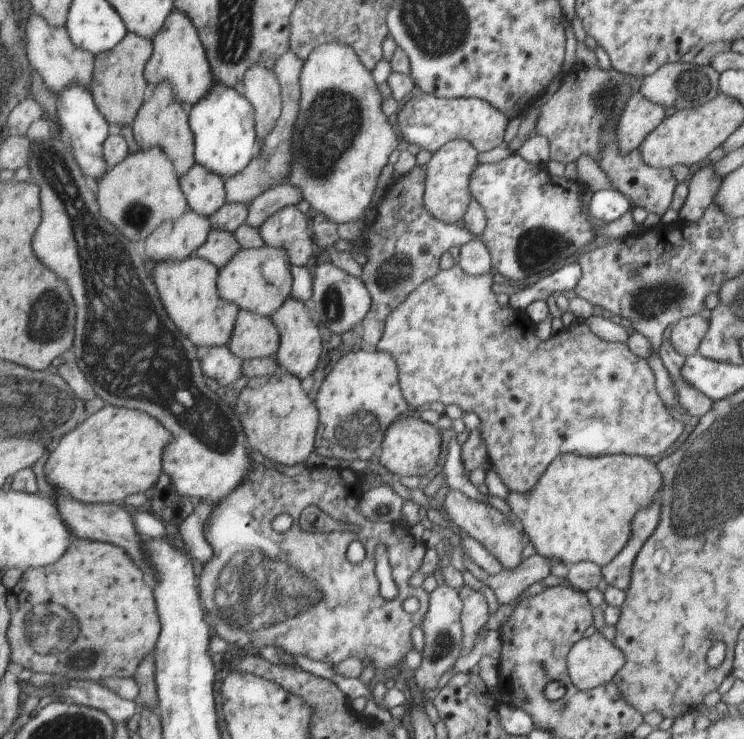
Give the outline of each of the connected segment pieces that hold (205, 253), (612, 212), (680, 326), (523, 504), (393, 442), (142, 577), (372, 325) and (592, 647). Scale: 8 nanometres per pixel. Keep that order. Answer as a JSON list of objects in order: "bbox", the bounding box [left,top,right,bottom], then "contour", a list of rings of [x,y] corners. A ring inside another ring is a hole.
[{"bbox":[198,228,242,270],"contour":[[[213,228],[211,237],[198,254],[200,258],[214,262],[221,270],[232,262],[232,258],[235,258],[242,248],[236,233],[222,228]]]},{"bbox":[590,189,630,222],"contour":[[[603,189],[593,193],[590,201],[590,216],[600,222],[614,222],[630,210],[629,198],[616,189]]]},{"bbox":[669,315,710,357],"contour":[[[692,315],[673,326],[669,340],[674,350],[682,356],[689,357],[698,352],[708,332],[710,332],[710,320],[700,315]]]},{"bbox":[508,453,664,567],"contour":[[[566,453],[560,455],[548,466],[546,473],[530,490],[530,493],[508,492],[508,504],[512,516],[523,530],[526,541],[532,542],[538,554],[556,558],[566,566],[582,561],[590,561],[599,567],[610,565],[616,556],[627,546],[631,537],[631,524],[636,514],[656,500],[661,502],[664,475],[656,458],[640,455],[582,456]]]},{"bbox":[380,416,440,476],"contour":[[[416,416],[396,419],[387,428],[383,449],[380,450],[381,466],[398,476],[425,476],[438,464],[440,456],[440,432]]]},{"bbox":[8,537,163,681],"contour":[[[75,537],[71,549],[68,550],[68,558],[64,558],[64,562],[56,562],[54,565],[25,571],[22,579],[8,594],[8,606],[12,610],[10,642],[12,642],[15,667],[32,670],[36,669],[36,666],[40,666],[40,662],[36,660],[36,650],[40,650],[40,654],[45,656],[62,653],[62,656],[58,658],[60,664],[56,664],[56,668],[60,670],[61,675],[64,675],[64,672],[70,672],[72,662],[74,662],[74,680],[99,681],[110,678],[110,676],[134,677],[138,666],[148,656],[157,652],[163,634],[163,620],[158,612],[154,588],[150,590],[150,584],[146,580],[146,572],[128,556],[128,552],[124,552],[122,546],[116,546],[114,543],[104,544],[104,541],[90,540],[90,538]],[[59,604],[70,608],[78,616],[78,620],[84,624],[86,632],[82,634],[82,638],[78,638],[78,642],[74,646],[70,646],[70,641],[67,638],[62,638],[62,634],[58,634],[58,629],[62,627],[61,620],[52,618],[54,616],[52,612],[54,612],[61,619],[76,621],[74,614]],[[28,612],[33,613],[32,616],[36,624],[36,629],[29,636],[32,638],[32,646],[36,646],[36,650],[30,646],[30,642],[26,638],[26,614]],[[86,652],[90,652],[88,658],[98,668],[86,668],[86,662],[88,662]]]},{"bbox":[309,164,479,346],"contour":[[[416,164],[408,173],[393,180],[381,196],[380,202],[372,210],[368,210],[368,212],[375,211],[374,218],[368,223],[365,218],[364,222],[362,220],[352,220],[352,222],[344,223],[330,222],[322,214],[317,213],[309,217],[310,233],[318,247],[328,250],[328,248],[334,247],[339,240],[345,240],[350,244],[362,240],[362,252],[367,257],[367,261],[364,263],[361,278],[366,283],[372,299],[371,313],[362,322],[364,329],[362,339],[364,339],[364,342],[372,344],[372,346],[379,344],[379,340],[383,337],[384,329],[387,326],[387,318],[407,300],[407,297],[411,296],[412,290],[416,290],[423,282],[426,282],[429,278],[434,278],[440,270],[444,270],[444,258],[448,258],[448,254],[452,254],[452,246],[461,247],[470,240],[479,240],[478,236],[474,236],[466,228],[442,222],[431,214],[423,202],[423,194],[426,192],[425,176],[426,164]]]},{"bbox":[567,631,626,690],"contour":[[[600,631],[582,638],[567,656],[567,670],[578,690],[595,689],[609,683],[626,664],[623,651],[612,646]]]}]

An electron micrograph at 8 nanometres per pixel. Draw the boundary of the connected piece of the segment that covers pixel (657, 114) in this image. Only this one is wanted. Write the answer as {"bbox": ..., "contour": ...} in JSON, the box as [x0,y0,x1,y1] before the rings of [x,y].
{"bbox":[616,92,667,154],"contour":[[[640,92],[632,96],[624,108],[624,114],[620,116],[620,124],[616,128],[616,140],[620,146],[620,154],[628,154],[638,149],[656,130],[667,120],[666,108],[662,104],[656,104],[651,99],[644,98]]]}

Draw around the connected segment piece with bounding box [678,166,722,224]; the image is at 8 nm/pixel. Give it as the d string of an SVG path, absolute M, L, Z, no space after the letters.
M704 166L694 172L693 176L687 181L689 191L684 205L679 211L679 219L682 224L690 224L690 222L698 222L706 208L710 206L714 200L714 194L720 188L722 177L718 178L714 174L713 166Z

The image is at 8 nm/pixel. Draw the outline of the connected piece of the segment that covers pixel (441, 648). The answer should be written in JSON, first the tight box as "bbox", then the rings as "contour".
{"bbox":[415,583,464,692],"contour":[[[444,583],[442,586],[438,585],[429,595],[430,602],[427,614],[420,626],[424,635],[422,660],[420,666],[415,670],[415,682],[422,692],[432,690],[440,682],[442,674],[450,666],[454,666],[454,662],[462,654],[462,640],[464,640],[462,624],[463,599],[458,596],[458,589]]]}

